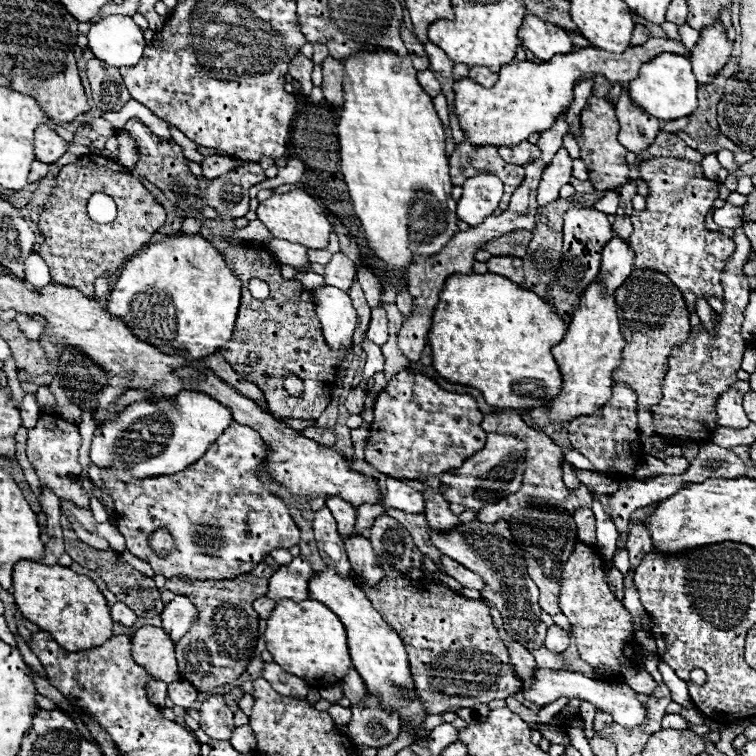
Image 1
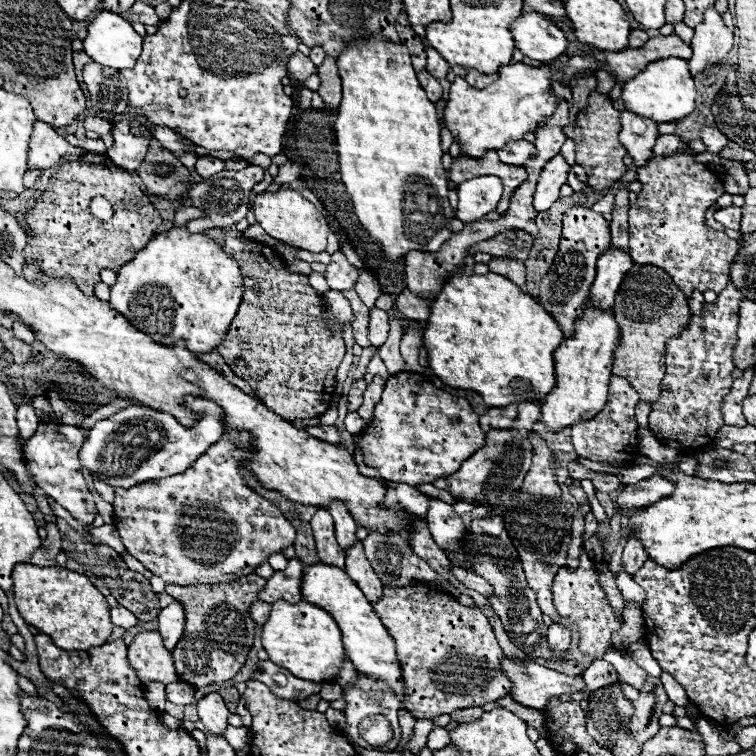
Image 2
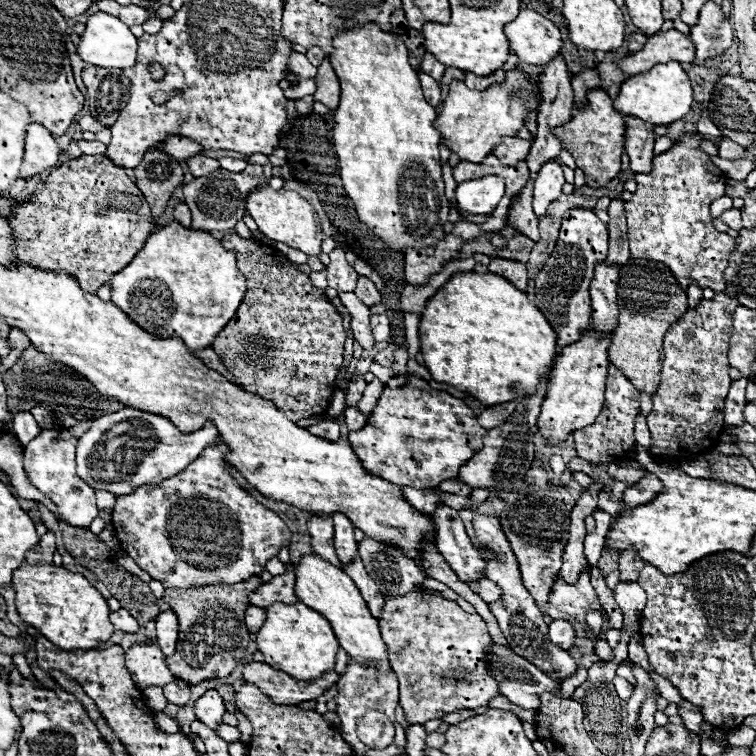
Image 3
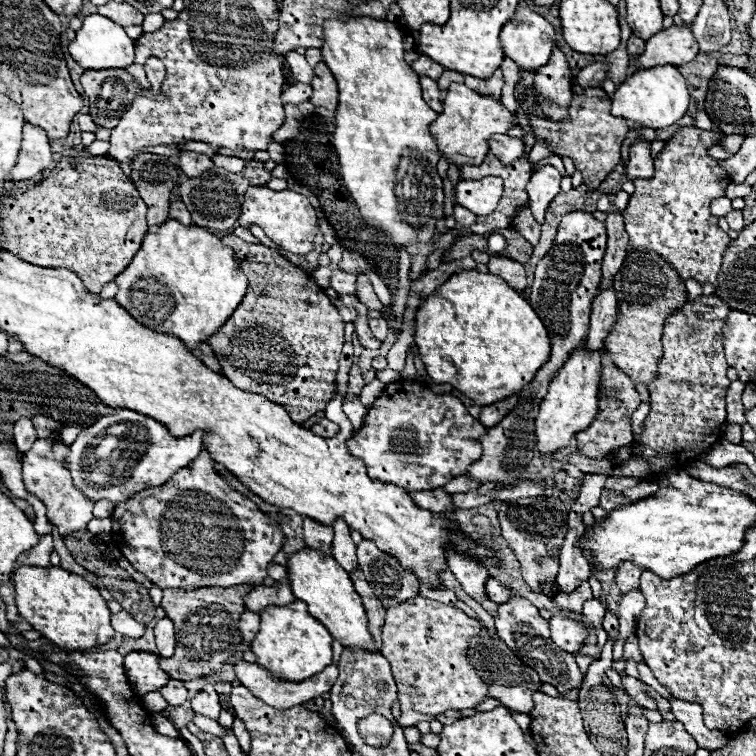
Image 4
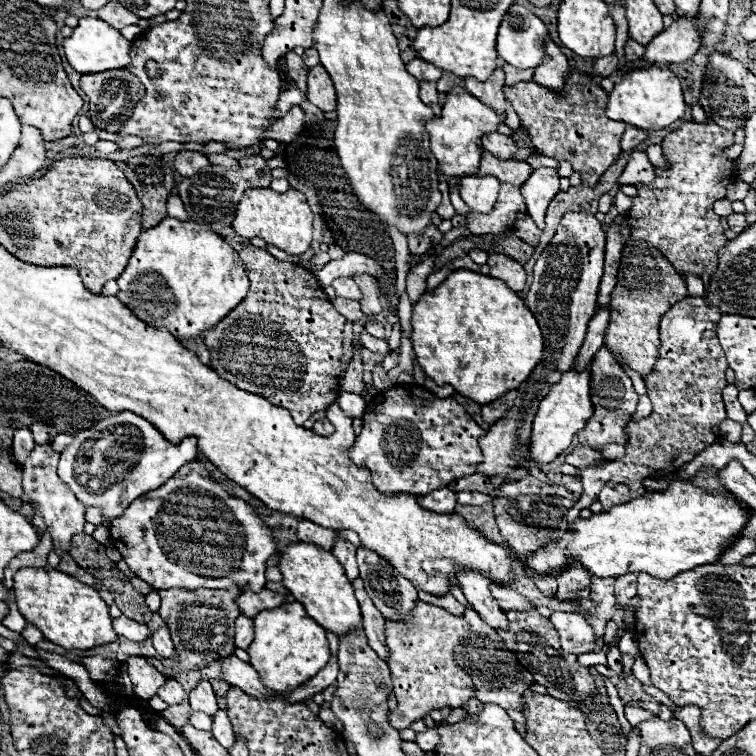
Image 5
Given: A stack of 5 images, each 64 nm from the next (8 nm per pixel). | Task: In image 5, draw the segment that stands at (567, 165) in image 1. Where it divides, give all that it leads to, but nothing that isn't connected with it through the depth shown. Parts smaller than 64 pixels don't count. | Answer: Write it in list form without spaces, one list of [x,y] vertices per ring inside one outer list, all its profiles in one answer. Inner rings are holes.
[[[538,168],[530,174],[530,178],[522,186],[528,214],[538,224],[538,228],[544,228],[546,208],[552,202],[552,198],[560,192],[558,180],[560,180],[560,176],[554,168]]]

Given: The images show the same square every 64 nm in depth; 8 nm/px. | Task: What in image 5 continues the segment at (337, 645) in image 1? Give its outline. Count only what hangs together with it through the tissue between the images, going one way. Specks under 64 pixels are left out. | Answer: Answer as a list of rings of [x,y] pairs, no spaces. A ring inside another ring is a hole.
[[[300,602],[282,604],[280,608],[264,610],[254,616],[254,640],[248,646],[248,654],[250,664],[256,666],[264,684],[276,692],[288,692],[308,682],[330,658],[326,630],[306,614]]]

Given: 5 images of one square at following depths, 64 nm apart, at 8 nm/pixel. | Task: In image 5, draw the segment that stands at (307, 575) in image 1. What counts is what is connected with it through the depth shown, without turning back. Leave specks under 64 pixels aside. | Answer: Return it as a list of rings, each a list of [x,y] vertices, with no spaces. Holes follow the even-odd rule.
[[[264,588],[264,590],[260,590],[260,592],[244,590],[244,592],[236,598],[236,602],[238,602],[238,608],[240,608],[242,614],[254,618],[254,616],[260,614],[262,610],[270,610],[270,608],[278,608],[278,606],[286,604],[288,598],[282,596],[282,594],[276,594],[276,592],[268,590],[268,588]]]

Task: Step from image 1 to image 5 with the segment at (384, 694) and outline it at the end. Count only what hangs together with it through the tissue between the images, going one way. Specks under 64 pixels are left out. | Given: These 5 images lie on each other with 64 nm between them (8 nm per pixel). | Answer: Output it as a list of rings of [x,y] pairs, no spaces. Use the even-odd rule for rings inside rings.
[[[298,542],[290,544],[284,552],[280,552],[280,564],[278,568],[282,570],[284,576],[284,588],[306,606],[306,612],[326,630],[334,632],[336,636],[340,634],[350,634],[358,628],[362,628],[362,614],[358,600],[354,596],[354,588],[350,580],[346,578],[342,566],[338,560],[328,552],[322,550],[314,544]]]

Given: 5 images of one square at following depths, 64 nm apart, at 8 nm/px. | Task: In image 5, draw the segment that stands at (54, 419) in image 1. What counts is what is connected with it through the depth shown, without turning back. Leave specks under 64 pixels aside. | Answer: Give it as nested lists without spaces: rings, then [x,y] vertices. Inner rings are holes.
[[[36,444],[34,450],[30,452],[30,456],[26,458],[22,472],[22,486],[24,486],[24,494],[36,502],[38,512],[44,516],[48,532],[54,540],[54,550],[68,550],[68,542],[72,538],[72,534],[80,534],[84,532],[84,524],[86,524],[86,506],[74,498],[72,490],[68,490],[68,486],[64,486],[64,482],[60,480],[56,466],[58,466],[58,458],[60,452],[54,452],[54,448],[50,444]]]

